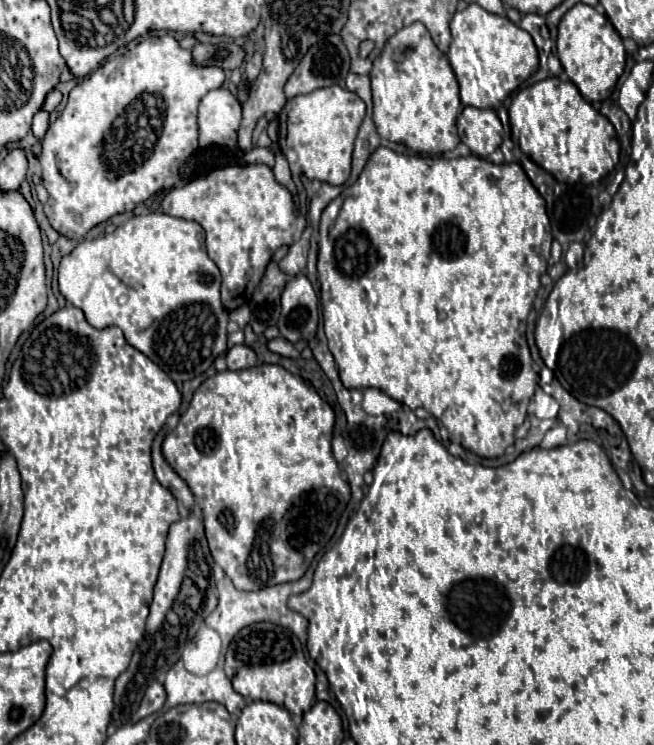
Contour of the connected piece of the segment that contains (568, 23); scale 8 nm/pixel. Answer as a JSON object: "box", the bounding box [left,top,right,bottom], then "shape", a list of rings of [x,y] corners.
{"box":[557,3,627,103],"shape":[[[577,3],[563,15],[557,35],[557,55],[561,55],[559,61],[565,73],[577,85],[583,99],[589,103],[611,97],[615,83],[625,69],[627,58],[623,41],[613,29],[611,21],[605,15],[601,15],[595,7],[589,7],[585,3]]]}

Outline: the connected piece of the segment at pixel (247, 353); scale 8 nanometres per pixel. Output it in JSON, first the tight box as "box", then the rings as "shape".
{"box":[227,345,257,371],"shape":[[[235,345],[227,351],[227,367],[231,371],[239,371],[239,369],[249,369],[257,365],[257,357],[255,351],[245,347],[245,345]]]}

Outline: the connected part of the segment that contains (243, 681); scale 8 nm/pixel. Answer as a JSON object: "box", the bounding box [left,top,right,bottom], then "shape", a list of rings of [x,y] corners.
{"box":[225,623,315,717],"shape":[[[253,623],[243,627],[229,643],[225,673],[233,689],[245,695],[245,699],[279,703],[279,707],[287,707],[291,715],[301,717],[315,703],[315,673],[305,659],[301,641],[289,629],[275,623]]]}

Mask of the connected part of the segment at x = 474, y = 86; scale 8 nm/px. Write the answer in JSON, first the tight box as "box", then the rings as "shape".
{"box":[447,3,539,109],"shape":[[[471,3],[453,15],[449,27],[453,41],[447,57],[457,75],[463,105],[495,109],[539,69],[539,55],[531,35],[513,25],[507,17],[489,13]]]}

